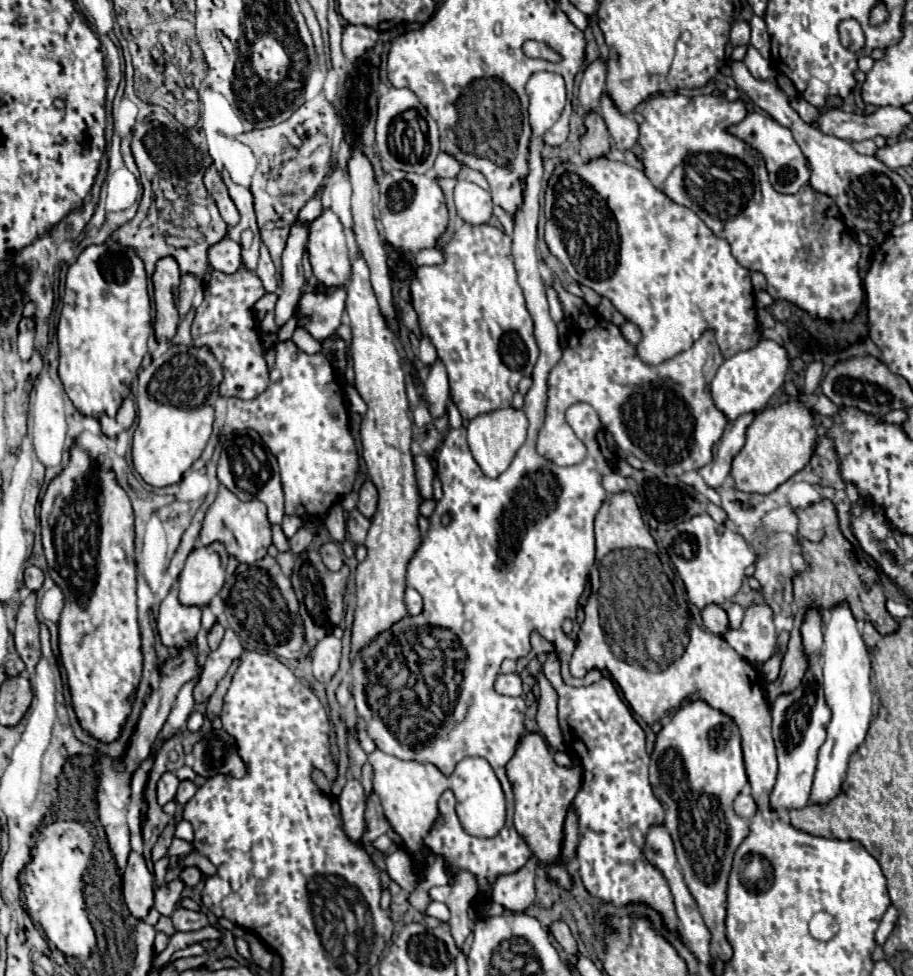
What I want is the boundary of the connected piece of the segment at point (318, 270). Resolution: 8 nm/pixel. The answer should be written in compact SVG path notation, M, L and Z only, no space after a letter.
M322 210L322 214L312 222L308 236L308 254L312 264L312 274L320 288L338 290L346 286L350 276L350 258L344 228L332 210Z

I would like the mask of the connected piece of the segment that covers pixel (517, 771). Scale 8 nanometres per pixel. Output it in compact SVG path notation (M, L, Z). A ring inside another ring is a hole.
M526 734L518 742L516 754L506 766L508 778L514 788L514 826L518 834L526 840L532 854L542 864L558 864L562 860L562 844L564 844L564 820L570 810L574 796L582 784L582 768L574 758L570 768L562 768L554 762L554 756L540 734Z

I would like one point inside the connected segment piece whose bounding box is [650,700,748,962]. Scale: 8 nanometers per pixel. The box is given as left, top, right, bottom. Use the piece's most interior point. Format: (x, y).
(697, 769)

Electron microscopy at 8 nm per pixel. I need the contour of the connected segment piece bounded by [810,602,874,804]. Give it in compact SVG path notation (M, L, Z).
M840 602L830 608L828 624L824 632L824 688L826 688L826 702L832 710L832 720L828 724L828 736L818 752L818 768L814 776L812 788L812 802L824 804L832 800L842 786L846 776L846 766L850 754L864 742L870 718L872 718L872 682L870 682L870 652L858 632L856 618L848 602Z

